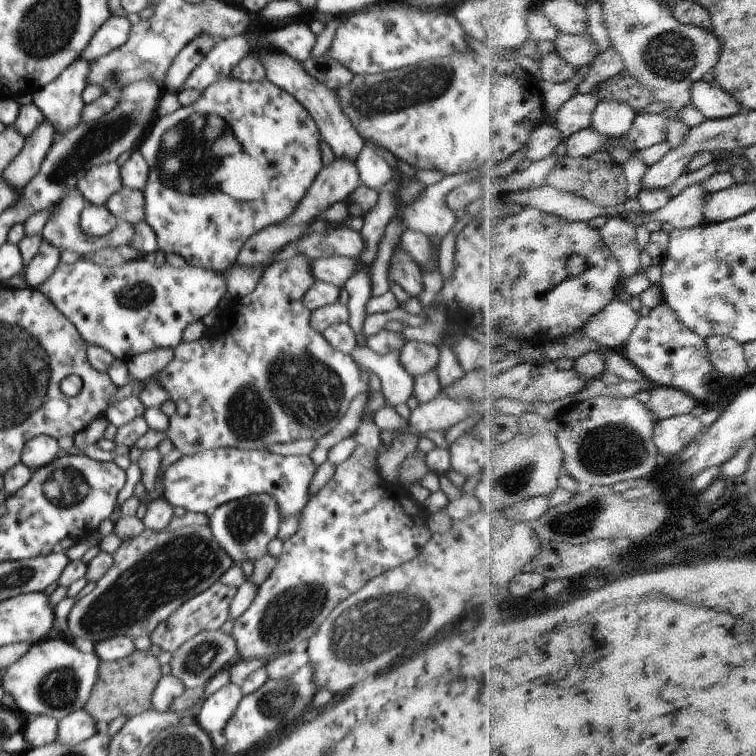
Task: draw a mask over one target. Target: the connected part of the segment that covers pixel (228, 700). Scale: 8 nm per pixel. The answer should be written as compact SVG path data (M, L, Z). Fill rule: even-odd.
M230 681L202 700L195 722L210 735L211 740L223 734L223 728L234 714L243 695L241 686Z

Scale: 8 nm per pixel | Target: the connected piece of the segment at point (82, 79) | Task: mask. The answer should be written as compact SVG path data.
M77 59L47 86L33 94L33 104L38 106L57 136L64 136L80 125L85 104L82 93L88 86L90 60Z

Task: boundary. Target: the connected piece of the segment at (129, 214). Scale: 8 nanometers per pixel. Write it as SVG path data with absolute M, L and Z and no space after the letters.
M120 188L118 192L114 192L108 198L105 208L116 216L118 222L125 221L136 224L145 221L143 190Z

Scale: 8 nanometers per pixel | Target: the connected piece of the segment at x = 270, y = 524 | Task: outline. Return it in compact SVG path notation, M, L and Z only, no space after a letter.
M254 494L222 504L208 515L208 526L218 544L233 558L233 564L242 564L266 554L268 542L277 536L280 518L278 504L270 494Z

